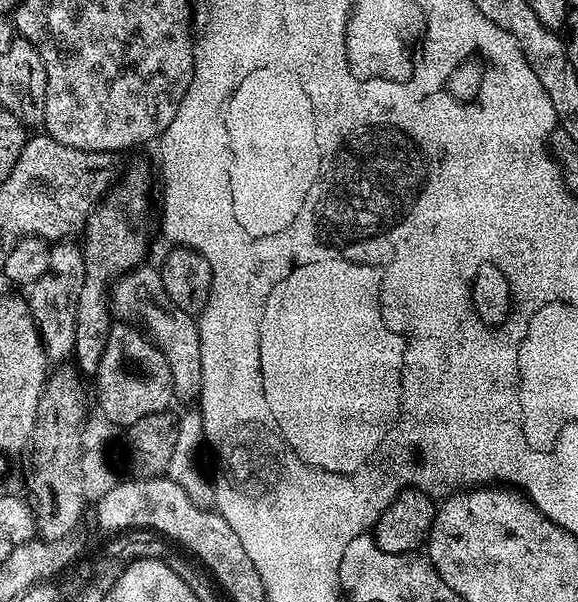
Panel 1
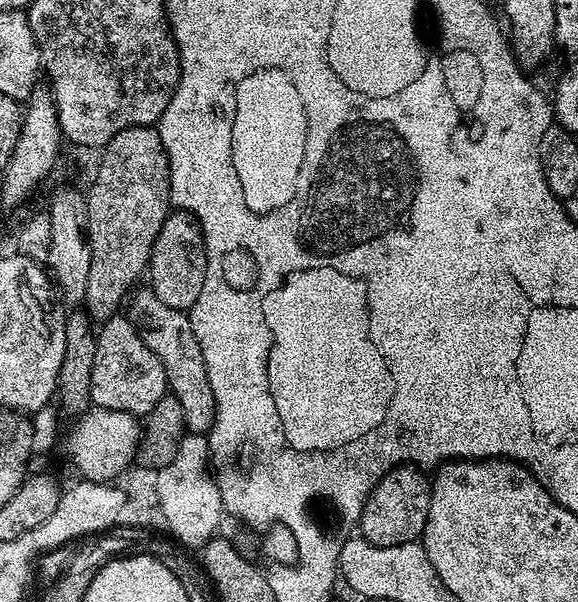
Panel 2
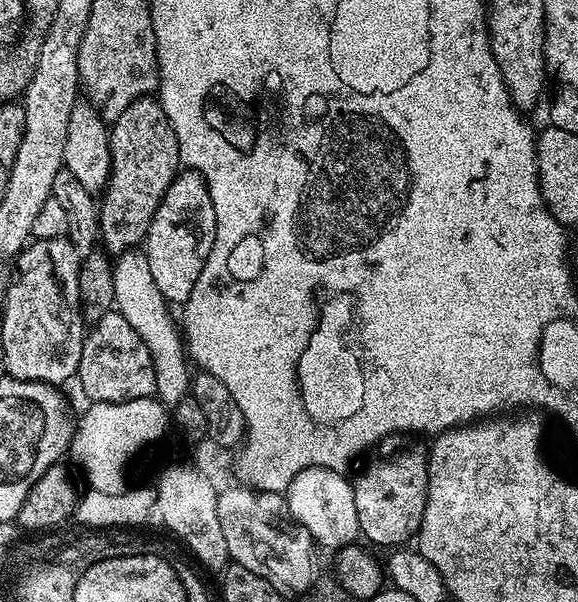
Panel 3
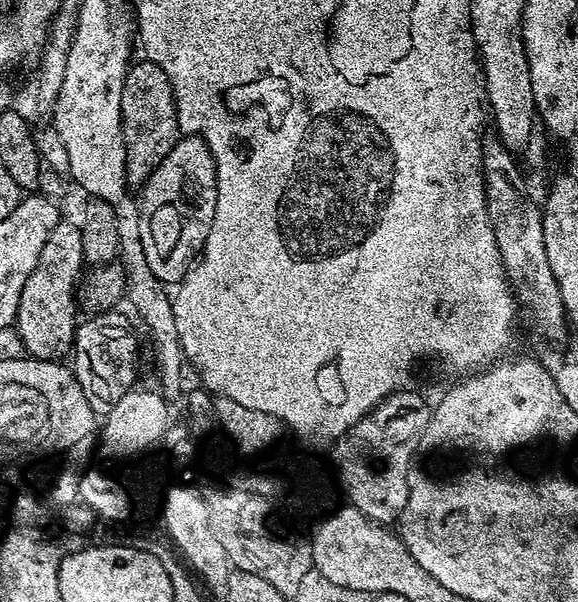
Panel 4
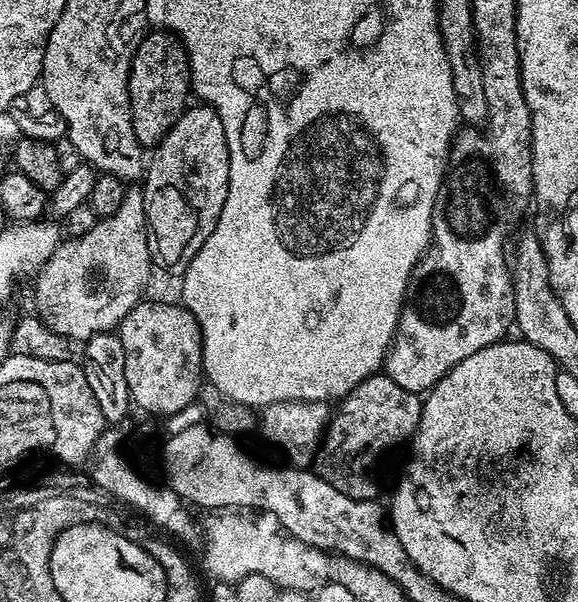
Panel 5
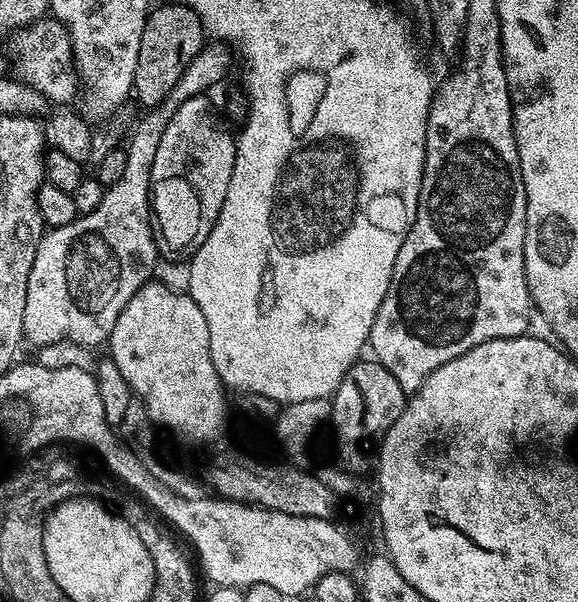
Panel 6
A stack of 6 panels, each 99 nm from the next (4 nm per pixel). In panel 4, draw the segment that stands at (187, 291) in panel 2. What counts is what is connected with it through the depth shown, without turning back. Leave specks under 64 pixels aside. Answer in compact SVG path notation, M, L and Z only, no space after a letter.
M199 135L177 139L176 145L152 173L147 184L148 189L144 192L144 200L148 203L146 236L151 247L156 247L156 252L152 250L148 253L150 268L159 281L175 285L184 279L194 261L203 253L204 243L212 229L216 213L216 158Z

